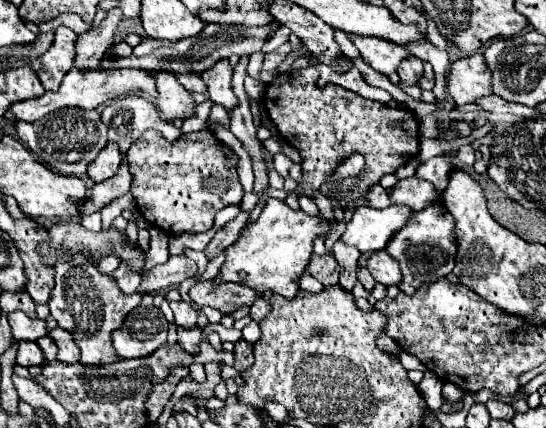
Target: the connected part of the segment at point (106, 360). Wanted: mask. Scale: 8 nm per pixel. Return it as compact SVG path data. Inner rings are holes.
M57 264L55 268L55 286L49 300L51 316L75 338L81 350L81 364L99 366L123 360L111 344L111 334L121 328L125 316L139 306L139 302L139 294L121 296L121 292L117 292L117 284L113 284L109 276L99 274L95 264L81 264L77 268L69 268L69 264Z

